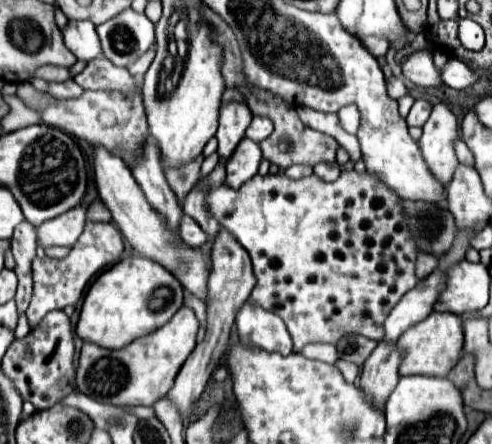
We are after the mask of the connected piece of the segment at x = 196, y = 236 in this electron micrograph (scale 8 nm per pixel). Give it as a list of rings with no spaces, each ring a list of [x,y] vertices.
[[[187,214],[181,218],[181,224],[179,224],[179,236],[183,238],[183,242],[187,242],[189,246],[201,246],[203,242],[207,242],[207,234],[199,228],[199,224],[189,218]]]

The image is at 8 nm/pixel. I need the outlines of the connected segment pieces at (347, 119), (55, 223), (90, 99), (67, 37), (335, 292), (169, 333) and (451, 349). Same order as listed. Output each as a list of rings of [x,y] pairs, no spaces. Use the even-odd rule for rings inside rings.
[[[355,106],[341,108],[337,112],[337,116],[339,116],[339,124],[341,124],[341,128],[345,132],[349,132],[349,134],[355,134],[357,132],[357,128],[359,128],[359,110]]]
[[[77,206],[75,210],[69,210],[53,220],[43,222],[35,228],[37,232],[37,244],[45,250],[51,246],[73,246],[77,238],[83,232],[85,226],[85,206]]]
[[[85,90],[79,98],[55,100],[45,110],[41,110],[41,122],[53,128],[59,128],[67,134],[87,140],[89,144],[101,144],[121,156],[129,166],[133,162],[133,154],[147,140],[147,120],[143,112],[141,92],[123,94],[111,90]]]
[[[69,22],[67,28],[63,30],[63,40],[77,60],[91,62],[103,56],[99,36],[91,22]]]
[[[355,170],[341,172],[335,182],[323,182],[315,174],[303,180],[289,180],[283,174],[257,174],[239,190],[225,184],[209,190],[205,202],[209,214],[217,218],[221,228],[227,230],[251,256],[257,284],[249,300],[283,318],[293,338],[295,352],[301,352],[309,342],[337,344],[339,338],[349,332],[381,340],[387,314],[399,298],[417,284],[417,246],[403,220],[399,196],[369,172],[363,176]]]
[[[183,306],[165,326],[131,342],[123,350],[105,350],[93,342],[85,342],[79,356],[77,388],[103,404],[151,406],[171,390],[177,372],[195,348],[197,332],[199,320],[193,308]]]
[[[431,312],[423,322],[411,326],[397,340],[397,350],[403,354],[399,374],[425,374],[425,376],[447,376],[449,370],[459,362],[463,350],[463,320],[451,312]]]

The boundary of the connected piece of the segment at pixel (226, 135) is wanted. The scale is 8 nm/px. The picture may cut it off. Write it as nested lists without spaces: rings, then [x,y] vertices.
[[[227,104],[221,108],[221,114],[219,114],[219,130],[215,134],[215,138],[219,140],[219,148],[217,148],[217,154],[227,160],[233,150],[237,148],[237,144],[243,140],[245,136],[245,130],[247,126],[251,124],[251,110],[243,104]]]

